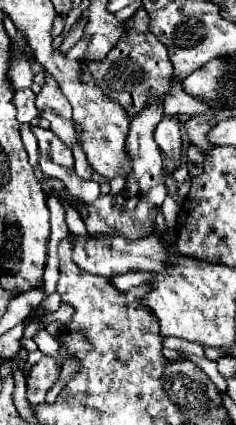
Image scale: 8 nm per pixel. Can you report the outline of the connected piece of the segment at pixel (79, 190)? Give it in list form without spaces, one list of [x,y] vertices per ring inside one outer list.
[[[40,159],[40,167],[46,175],[60,179],[66,185],[68,193],[74,195],[76,199],[80,199],[84,203],[94,203],[100,197],[100,189],[98,189],[96,181],[84,181],[74,171],[66,169],[66,167],[60,167],[60,165],[52,163],[50,159]]]

